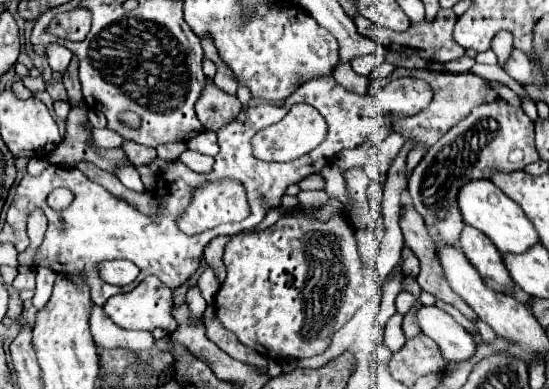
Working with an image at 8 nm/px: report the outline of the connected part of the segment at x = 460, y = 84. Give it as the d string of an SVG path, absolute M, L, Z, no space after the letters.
M398 68L390 78L380 78L380 80L376 78L376 80L370 82L370 86L372 86L372 90L374 90L374 88L384 86L384 84L390 82L392 78L402 78L402 76L412 76L412 78L422 78L422 80L426 80L426 82L430 84L432 92L434 92L434 98L432 98L430 106L428 106L428 110L422 110L420 114L416 114L416 116L412 116L412 118L400 118L400 120L396 120L396 122L394 122L394 132L404 134L406 140L412 138L416 144L426 144L428 148L430 148L434 142L438 142L438 140L444 136L444 132L450 130L452 124L456 124L458 120L462 120L464 116L468 116L474 106L480 106L482 102L494 102L494 100L498 100L498 94L492 90L492 86L490 86L484 78L480 78L480 76L476 76L476 74L470 74L470 72L452 74L452 72L406 70L406 68Z

